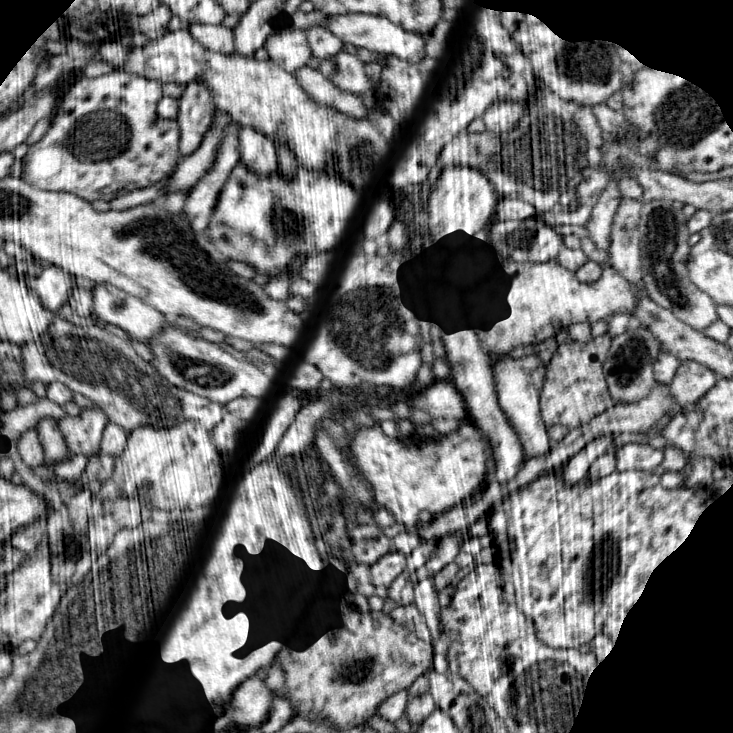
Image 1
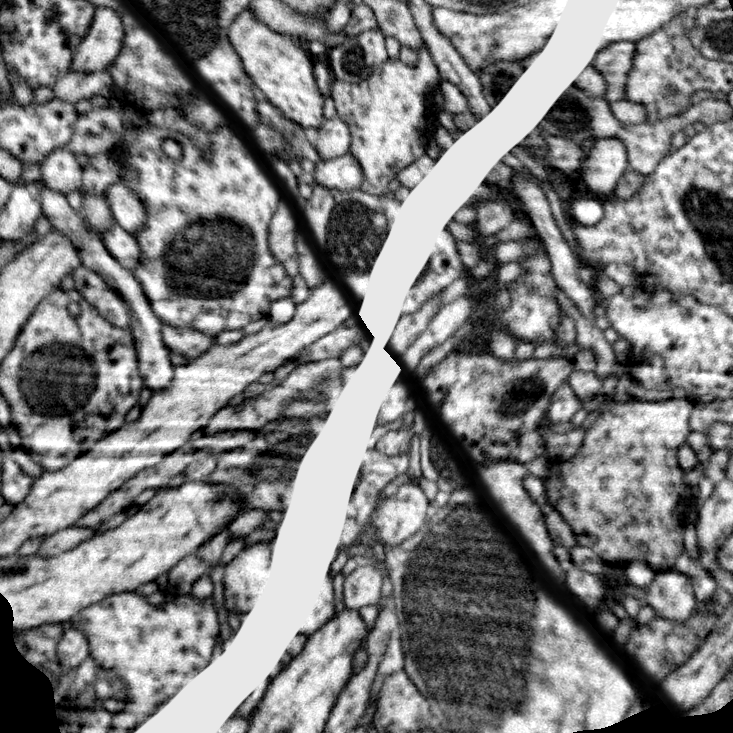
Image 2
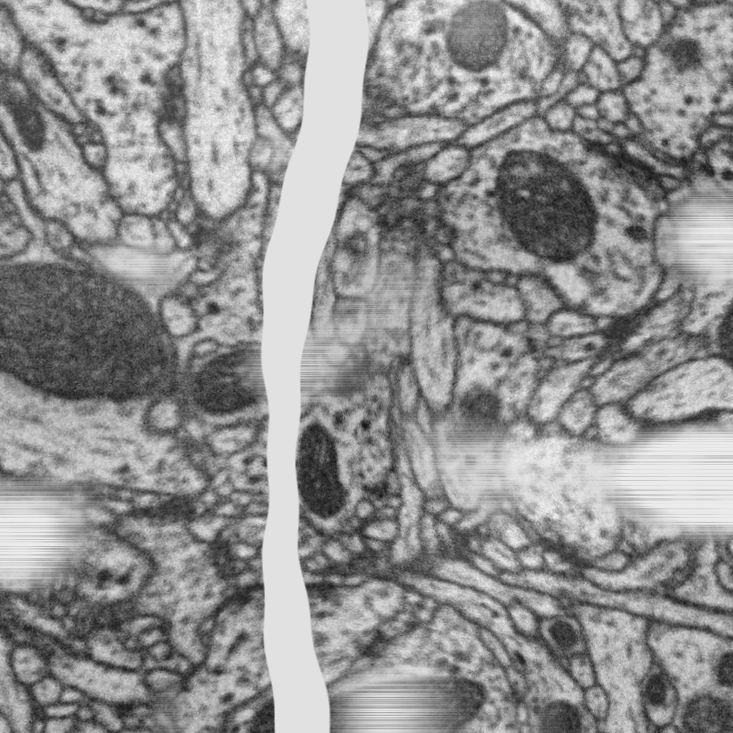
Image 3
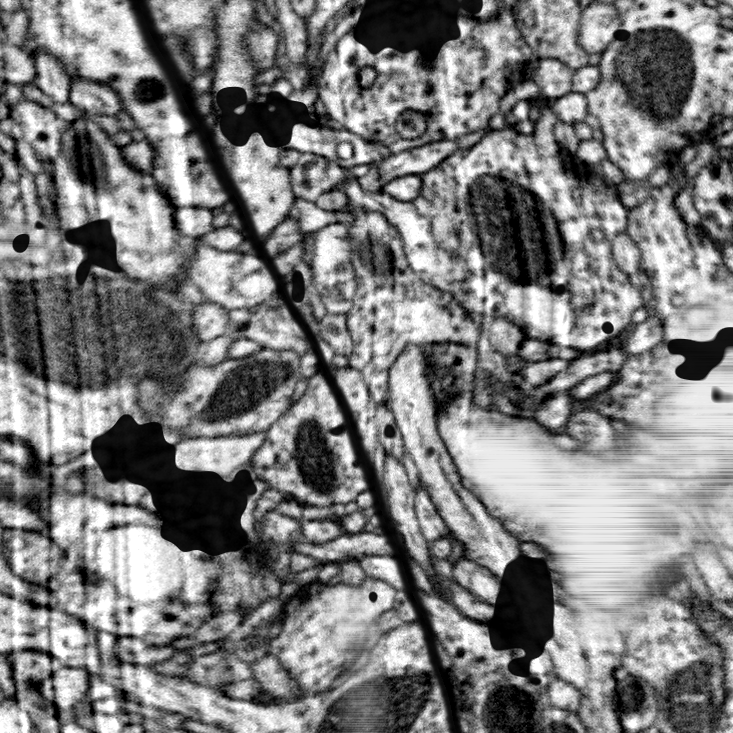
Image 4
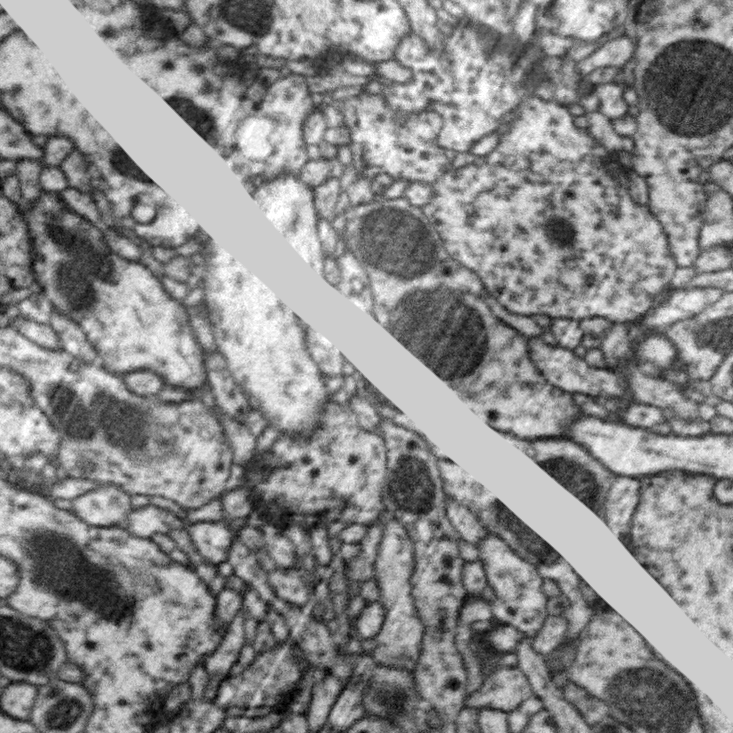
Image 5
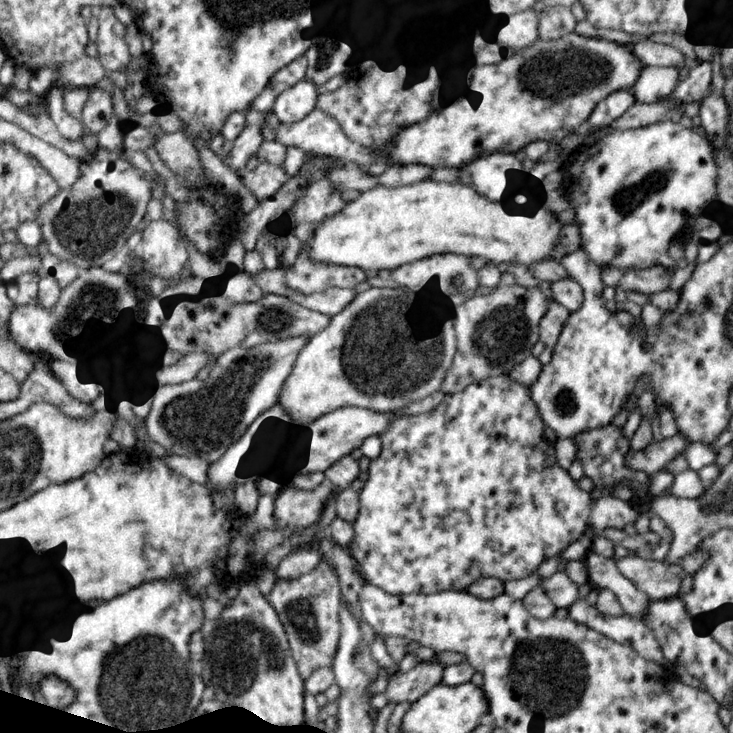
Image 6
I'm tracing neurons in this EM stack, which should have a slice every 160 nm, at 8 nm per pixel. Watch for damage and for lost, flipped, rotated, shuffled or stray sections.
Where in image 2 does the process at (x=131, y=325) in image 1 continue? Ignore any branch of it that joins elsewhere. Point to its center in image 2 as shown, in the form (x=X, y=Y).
(x=256, y=413)

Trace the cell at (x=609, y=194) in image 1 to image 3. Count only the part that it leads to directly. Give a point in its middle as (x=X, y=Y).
(x=646, y=573)

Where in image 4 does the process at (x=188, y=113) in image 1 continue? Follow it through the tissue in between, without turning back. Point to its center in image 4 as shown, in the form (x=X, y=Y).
(x=418, y=161)

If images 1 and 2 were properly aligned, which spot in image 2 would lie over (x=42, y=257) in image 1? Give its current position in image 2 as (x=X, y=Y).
(x=134, y=486)

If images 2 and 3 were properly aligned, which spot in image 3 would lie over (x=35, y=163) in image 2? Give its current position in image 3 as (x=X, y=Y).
(x=631, y=91)

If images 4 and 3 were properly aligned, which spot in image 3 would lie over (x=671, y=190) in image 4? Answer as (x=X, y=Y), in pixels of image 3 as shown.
(x=710, y=179)

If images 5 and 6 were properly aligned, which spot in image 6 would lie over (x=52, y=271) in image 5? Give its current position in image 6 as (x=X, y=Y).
(x=604, y=51)

